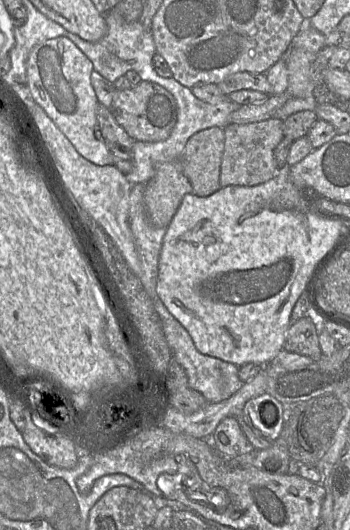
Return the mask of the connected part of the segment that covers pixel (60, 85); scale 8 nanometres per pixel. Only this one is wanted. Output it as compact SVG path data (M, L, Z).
M56 37L36 44L28 54L26 62L27 85L35 102L72 143L78 153L99 166L114 166L116 161L101 140L97 127L96 111L99 101L91 84L94 67L89 58L68 38Z

